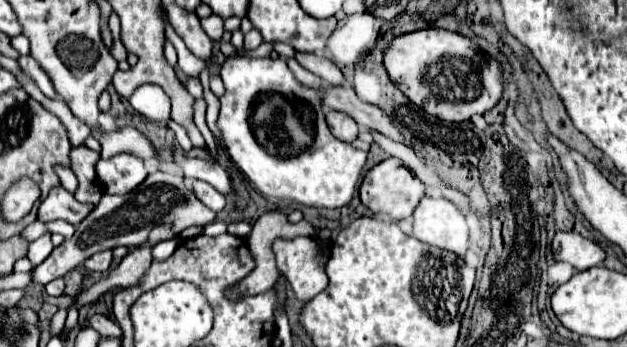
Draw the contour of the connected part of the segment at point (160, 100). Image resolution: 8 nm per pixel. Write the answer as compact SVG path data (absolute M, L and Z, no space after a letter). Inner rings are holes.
M142 84L132 94L130 104L138 114L142 114L154 122L170 120L170 98L166 96L166 92L160 86Z

